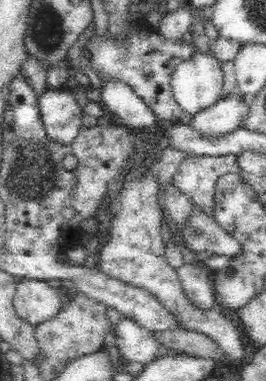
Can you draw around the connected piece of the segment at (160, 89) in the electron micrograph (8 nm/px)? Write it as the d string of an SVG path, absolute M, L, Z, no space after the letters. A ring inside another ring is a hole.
M134 24L130 28L130 36L130 46L126 48L109 40L107 33L88 40L84 50L88 52L87 57L92 68L97 73L106 73L108 77L120 78L129 84L133 92L160 120L176 122L183 110L174 101L171 92L172 74L180 62L190 60L195 55L194 48L184 42L168 42L146 24L139 27Z

